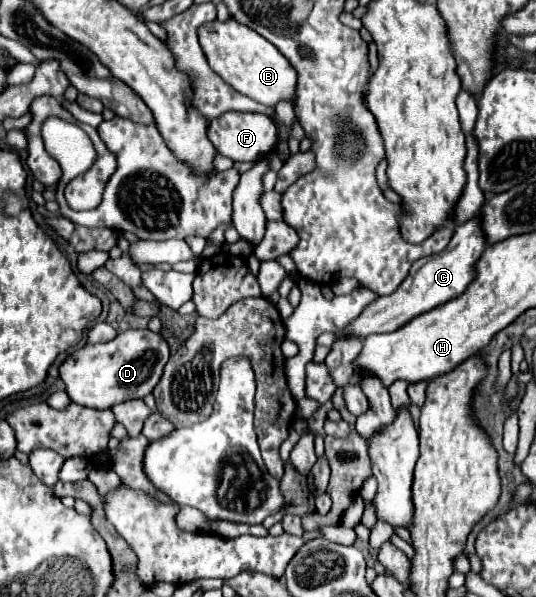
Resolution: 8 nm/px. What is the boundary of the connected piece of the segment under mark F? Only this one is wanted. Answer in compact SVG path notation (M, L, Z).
M226 112L210 122L208 138L216 146L220 156L232 158L234 162L258 162L270 152L274 152L278 144L278 128L274 120L266 114L256 112Z

